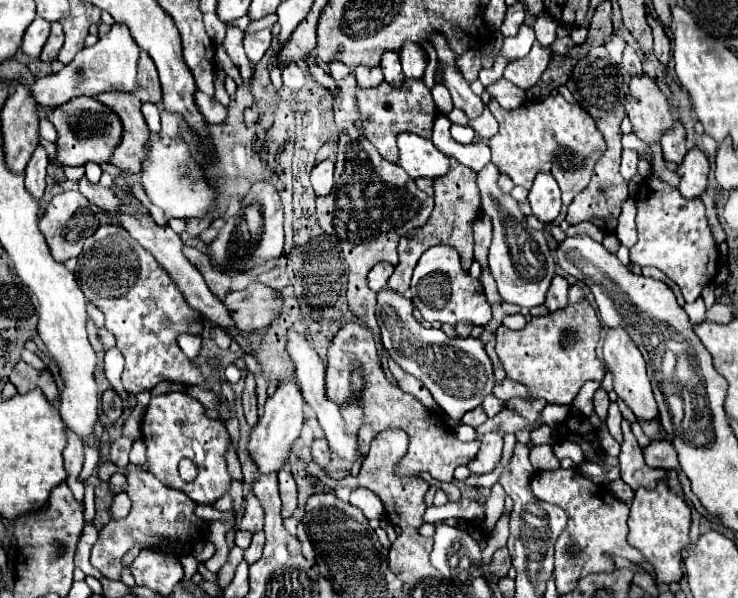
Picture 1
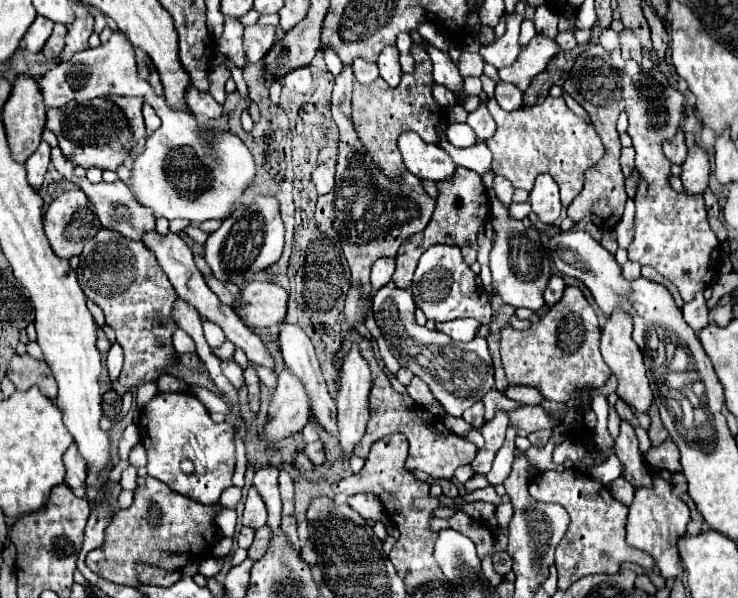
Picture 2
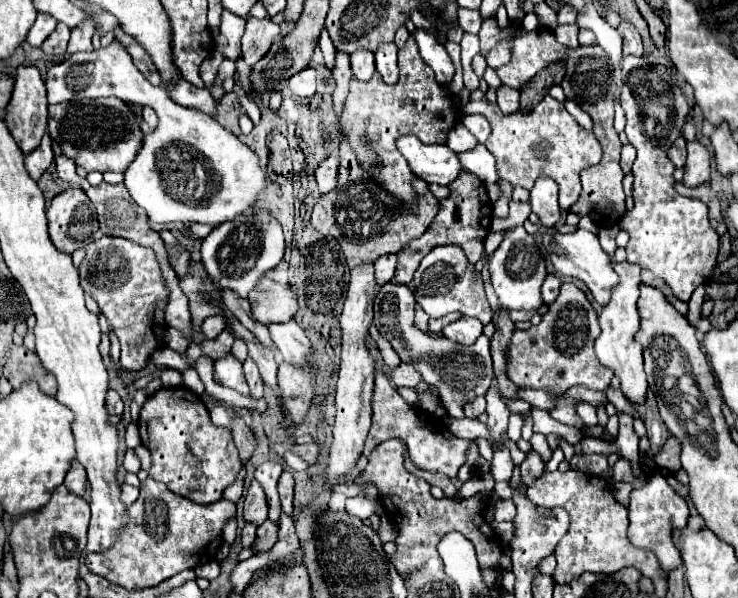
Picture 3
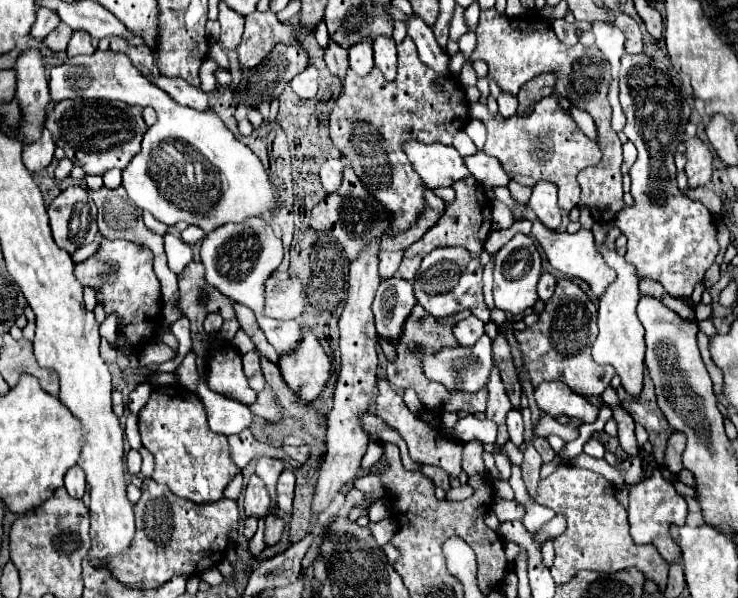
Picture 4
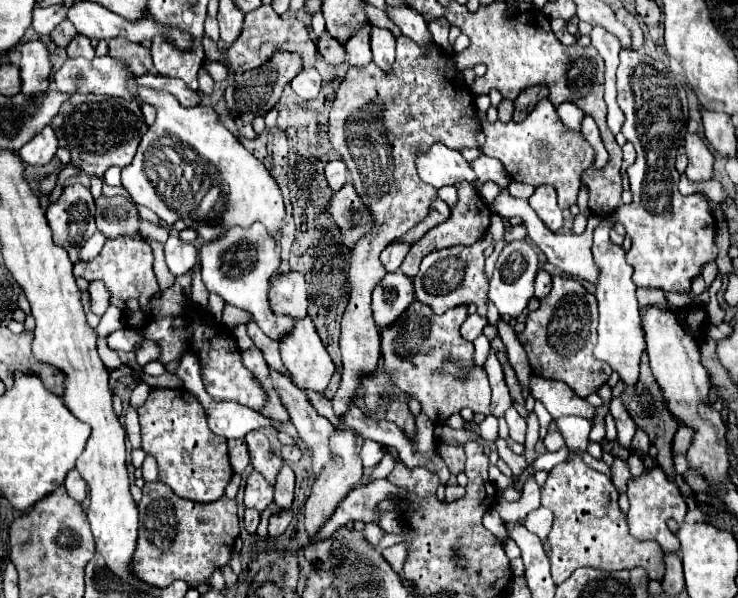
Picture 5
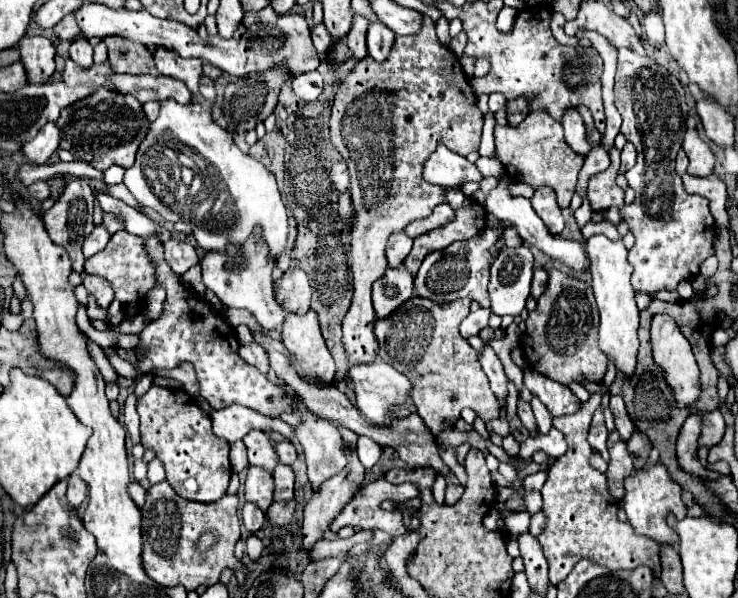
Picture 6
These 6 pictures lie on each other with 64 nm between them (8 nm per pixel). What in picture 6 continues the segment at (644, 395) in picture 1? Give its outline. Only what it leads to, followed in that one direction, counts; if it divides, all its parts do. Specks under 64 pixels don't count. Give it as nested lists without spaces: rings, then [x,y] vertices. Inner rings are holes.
[[[596,234],[586,240],[586,254],[590,260],[592,288],[596,296],[596,304],[600,308],[600,332],[598,342],[600,350],[606,352],[608,358],[616,362],[616,368],[624,374],[632,374],[636,368],[636,352],[638,352],[638,316],[640,310],[634,302],[634,288],[630,284],[632,266],[626,260],[626,248],[622,240],[608,240],[604,234]]]

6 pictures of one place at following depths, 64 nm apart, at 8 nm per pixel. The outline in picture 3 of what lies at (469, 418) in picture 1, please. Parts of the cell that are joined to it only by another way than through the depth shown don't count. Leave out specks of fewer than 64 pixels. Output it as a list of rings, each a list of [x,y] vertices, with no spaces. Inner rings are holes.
[[[478,396],[476,400],[470,400],[470,402],[464,404],[464,412],[466,412],[468,418],[476,418],[476,416],[480,416],[480,414],[484,412],[484,408],[486,408],[486,400],[484,400],[484,396]]]

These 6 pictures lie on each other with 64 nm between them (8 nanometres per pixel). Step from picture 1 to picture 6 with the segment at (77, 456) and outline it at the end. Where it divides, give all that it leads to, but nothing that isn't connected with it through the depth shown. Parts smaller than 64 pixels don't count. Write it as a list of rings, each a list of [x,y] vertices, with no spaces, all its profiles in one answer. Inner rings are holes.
[[[78,474],[70,476],[70,488],[66,492],[66,498],[72,508],[78,508],[82,504],[82,500],[86,498],[86,484],[84,484],[84,480],[80,480]]]

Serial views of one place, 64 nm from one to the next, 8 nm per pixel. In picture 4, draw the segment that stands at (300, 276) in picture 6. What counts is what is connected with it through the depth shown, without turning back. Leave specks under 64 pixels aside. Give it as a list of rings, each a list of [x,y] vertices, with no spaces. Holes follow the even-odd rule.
[[[290,276],[286,280],[268,278],[266,284],[266,312],[272,318],[290,320],[304,314],[304,288],[300,278]]]

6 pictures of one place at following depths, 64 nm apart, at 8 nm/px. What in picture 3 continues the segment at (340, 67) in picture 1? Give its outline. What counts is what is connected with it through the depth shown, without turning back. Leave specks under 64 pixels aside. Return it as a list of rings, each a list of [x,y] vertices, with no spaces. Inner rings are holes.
[[[326,28],[322,30],[322,34],[320,34],[320,38],[318,38],[318,46],[320,46],[322,54],[324,54],[324,62],[326,62],[326,66],[332,68],[332,60],[334,60],[334,50],[336,50],[336,48],[334,48],[334,44],[332,44],[332,40],[330,40]]]

